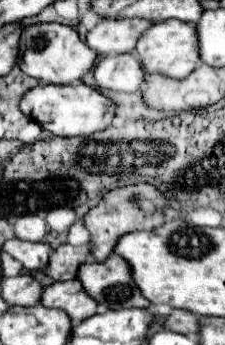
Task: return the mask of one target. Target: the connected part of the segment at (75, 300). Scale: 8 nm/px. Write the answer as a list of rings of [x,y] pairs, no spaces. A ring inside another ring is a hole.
[[[79,279],[71,281],[57,281],[49,287],[45,287],[41,303],[53,309],[61,309],[71,317],[73,325],[79,325],[87,317],[93,317],[99,309],[99,303],[93,301],[93,297],[87,295]]]

